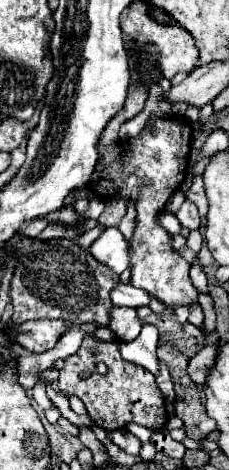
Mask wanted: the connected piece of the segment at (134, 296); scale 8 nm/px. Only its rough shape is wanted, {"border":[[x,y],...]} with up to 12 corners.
{"border":[[119,282],[111,292],[113,306],[147,306],[149,294]]}

